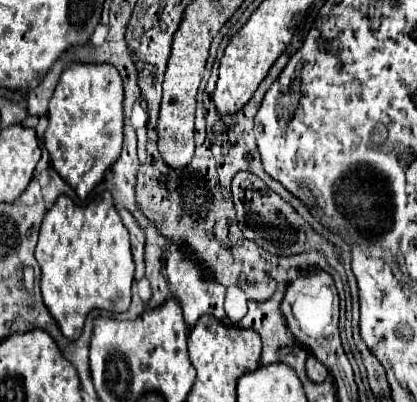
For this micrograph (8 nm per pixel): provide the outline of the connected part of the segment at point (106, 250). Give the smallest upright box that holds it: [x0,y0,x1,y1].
[36,191,134,339]

